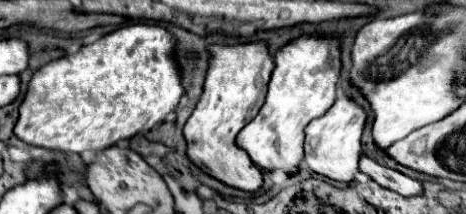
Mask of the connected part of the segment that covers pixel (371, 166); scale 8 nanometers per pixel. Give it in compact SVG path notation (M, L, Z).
M361 154L359 160L359 170L363 174L367 174L371 180L375 180L377 184L381 184L383 188L389 188L389 190L395 190L403 196L415 196L415 194L421 194L423 188L417 180L397 172L397 170L391 170L387 166L381 166L379 162L375 162L373 158L369 158L367 154Z

